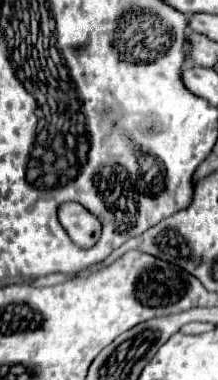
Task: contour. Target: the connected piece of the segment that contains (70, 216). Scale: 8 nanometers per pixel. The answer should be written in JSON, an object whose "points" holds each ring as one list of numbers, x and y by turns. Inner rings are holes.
{"points":[[63,203,59,207,59,223,81,249,89,249,99,241,99,219,79,203]]}

